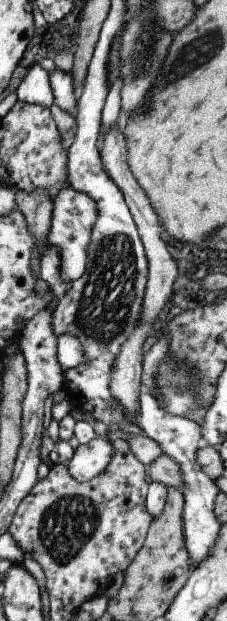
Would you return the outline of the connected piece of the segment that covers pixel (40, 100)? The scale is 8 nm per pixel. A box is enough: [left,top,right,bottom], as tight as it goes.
[16,65,53,108]

